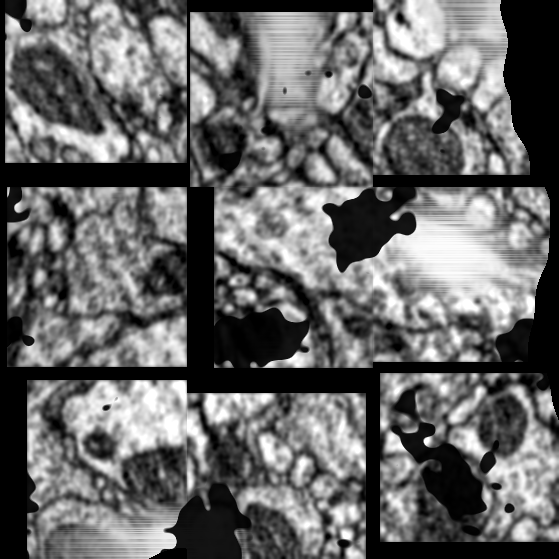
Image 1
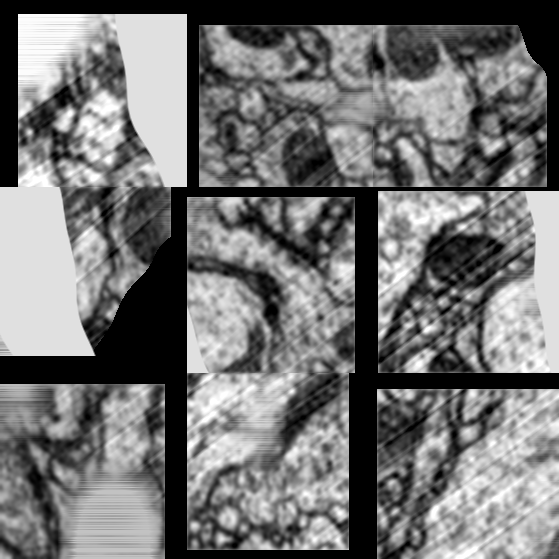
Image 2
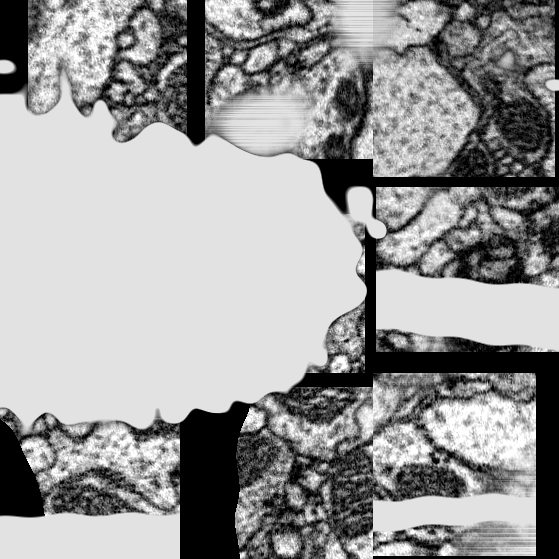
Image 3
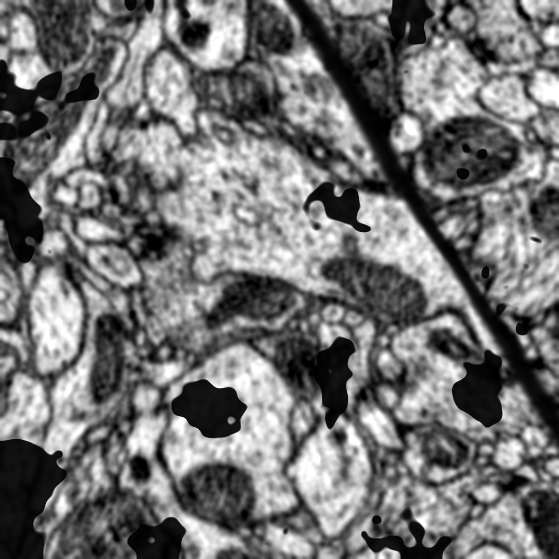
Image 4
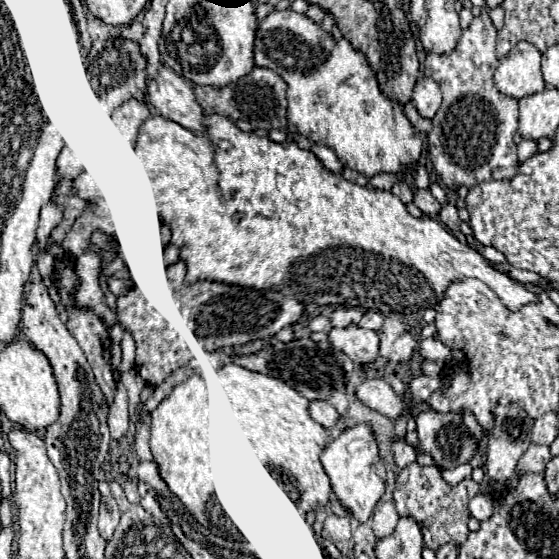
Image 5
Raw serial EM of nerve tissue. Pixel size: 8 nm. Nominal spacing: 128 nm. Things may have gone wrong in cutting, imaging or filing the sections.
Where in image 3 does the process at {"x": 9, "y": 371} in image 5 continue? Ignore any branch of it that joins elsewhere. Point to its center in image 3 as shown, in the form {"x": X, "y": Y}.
{"x": 493, "y": 433}

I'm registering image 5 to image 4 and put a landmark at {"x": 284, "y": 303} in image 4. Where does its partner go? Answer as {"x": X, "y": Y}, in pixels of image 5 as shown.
{"x": 276, "y": 316}

